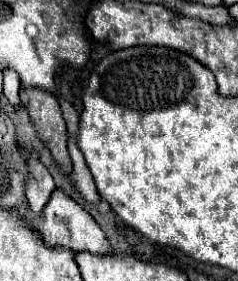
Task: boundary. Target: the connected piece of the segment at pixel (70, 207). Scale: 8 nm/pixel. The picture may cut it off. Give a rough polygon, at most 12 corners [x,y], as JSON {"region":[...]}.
{"region":[[55,190],[43,218],[25,210],[47,246],[113,254],[83,206]]}

